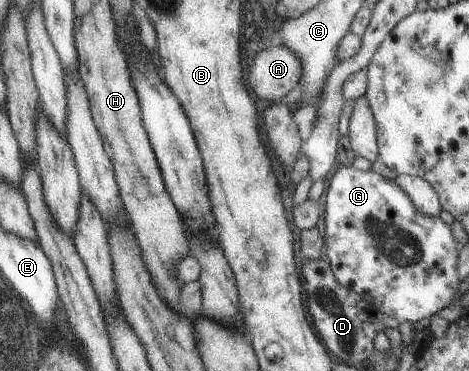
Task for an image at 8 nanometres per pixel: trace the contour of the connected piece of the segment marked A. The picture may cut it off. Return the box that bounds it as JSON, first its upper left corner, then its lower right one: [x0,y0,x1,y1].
[247,42,302,102]

